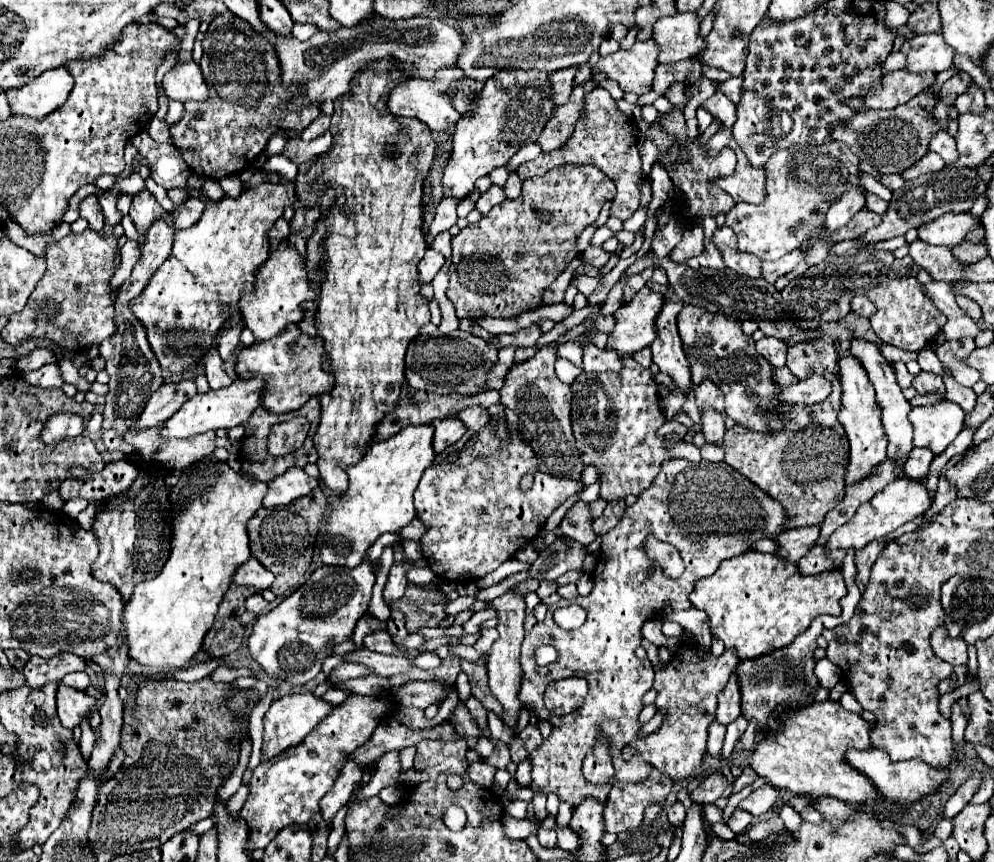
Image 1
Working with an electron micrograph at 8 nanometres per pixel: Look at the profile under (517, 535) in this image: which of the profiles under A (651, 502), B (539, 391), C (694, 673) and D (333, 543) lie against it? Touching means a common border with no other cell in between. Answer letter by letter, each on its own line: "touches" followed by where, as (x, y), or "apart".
A: apart
B: touches (561, 477)
C: apart
D: touches (416, 489)

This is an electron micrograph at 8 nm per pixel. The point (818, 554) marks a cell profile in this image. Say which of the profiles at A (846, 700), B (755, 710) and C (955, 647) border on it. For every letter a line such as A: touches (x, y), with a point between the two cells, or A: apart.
A: apart
B: touches (843, 558)
C: apart

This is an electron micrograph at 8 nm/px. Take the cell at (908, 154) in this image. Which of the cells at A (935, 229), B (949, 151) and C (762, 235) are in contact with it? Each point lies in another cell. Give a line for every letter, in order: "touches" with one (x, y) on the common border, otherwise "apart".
A: apart
B: touches (934, 137)
C: touches (848, 148)

